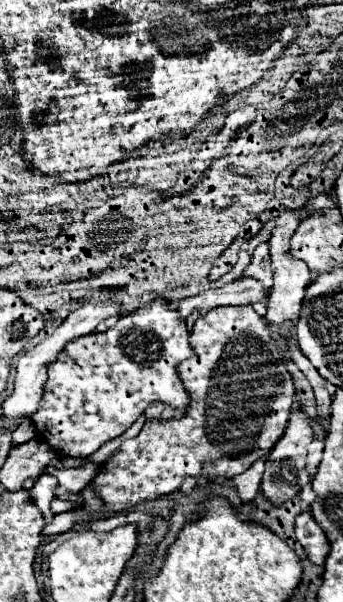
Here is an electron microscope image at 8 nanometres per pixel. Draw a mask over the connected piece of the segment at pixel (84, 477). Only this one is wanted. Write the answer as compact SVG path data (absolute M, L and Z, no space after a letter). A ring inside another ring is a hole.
M87 460L87 462L85 462L83 466L79 466L79 468L63 468L63 470L57 470L57 468L47 466L45 472L53 474L53 476L59 480L59 486L69 488L71 492L81 492L81 490L95 478L97 466Z

